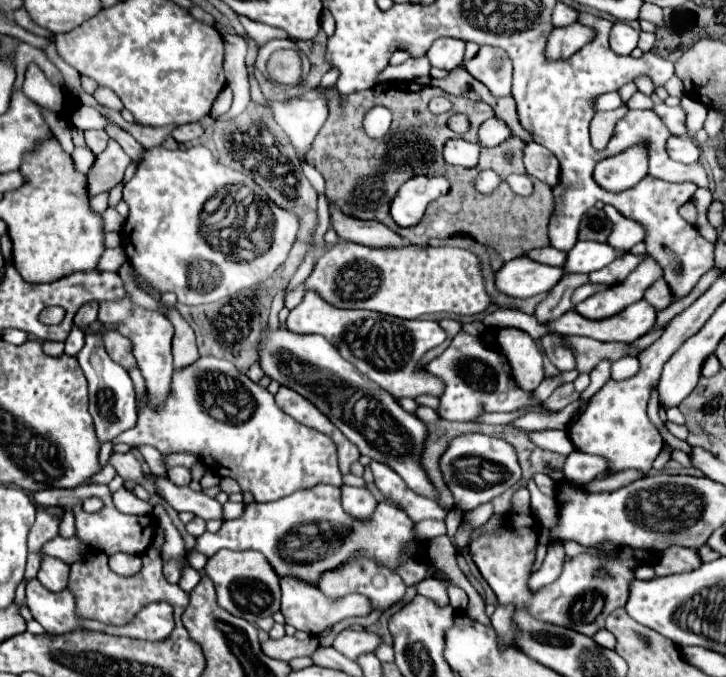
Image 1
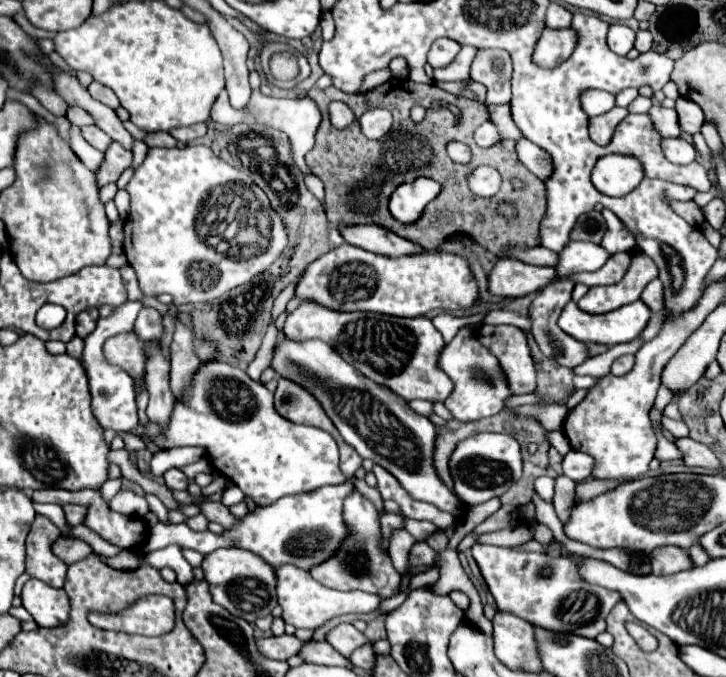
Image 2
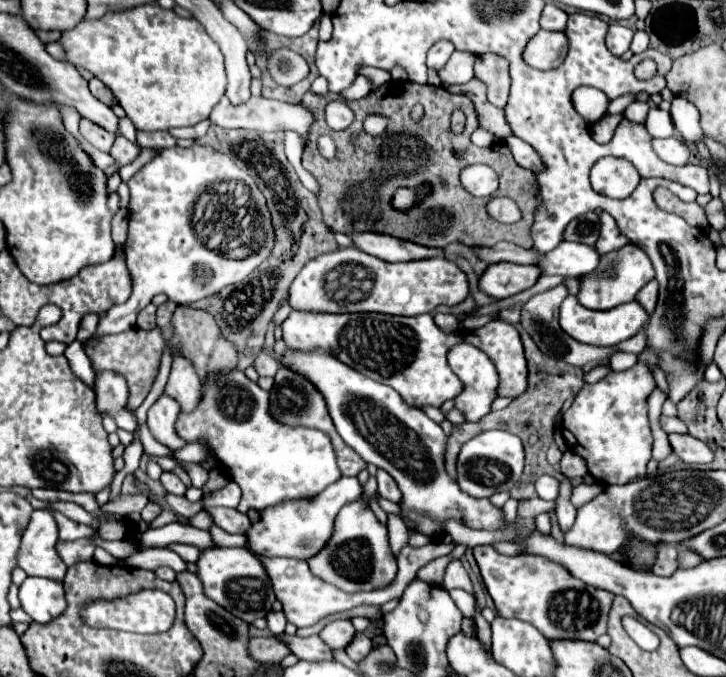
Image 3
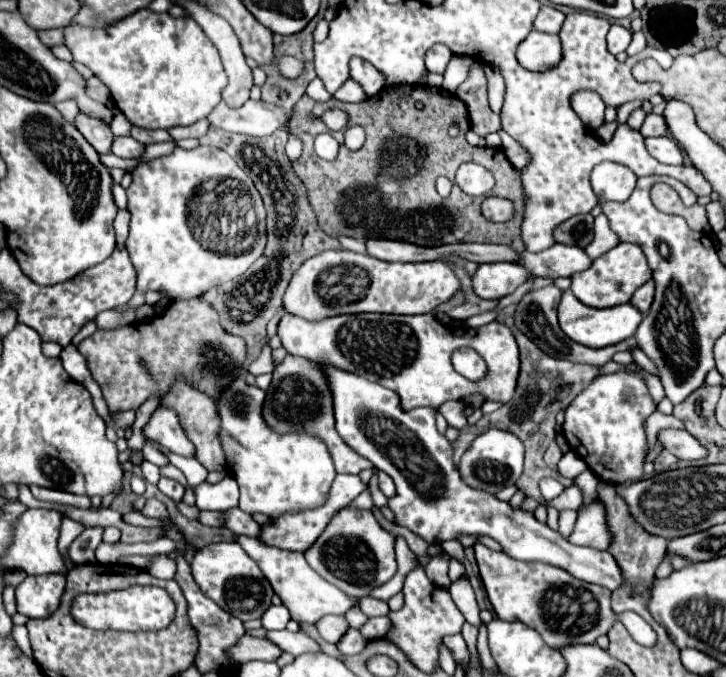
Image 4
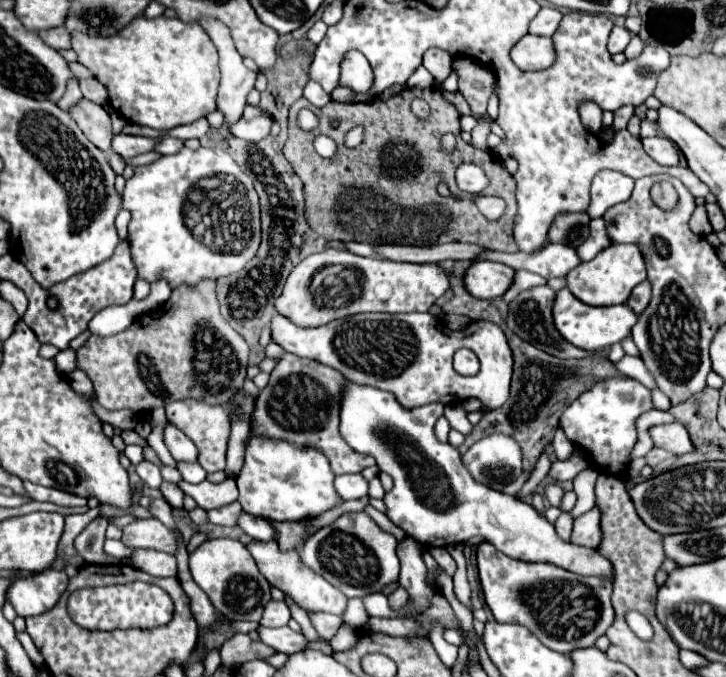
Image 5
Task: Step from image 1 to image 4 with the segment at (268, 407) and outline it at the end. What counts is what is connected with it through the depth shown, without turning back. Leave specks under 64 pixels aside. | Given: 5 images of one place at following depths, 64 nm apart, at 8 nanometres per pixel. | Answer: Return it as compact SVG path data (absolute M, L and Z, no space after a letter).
M238 378L224 390L224 398L218 400L222 416L222 444L228 460L234 460L234 478L239 485L238 507L248 514L262 512L270 518L278 518L286 512L316 510L328 500L330 486L336 476L332 458L318 438L308 434L276 434L272 432L260 410L264 402L264 390L248 386L244 378Z

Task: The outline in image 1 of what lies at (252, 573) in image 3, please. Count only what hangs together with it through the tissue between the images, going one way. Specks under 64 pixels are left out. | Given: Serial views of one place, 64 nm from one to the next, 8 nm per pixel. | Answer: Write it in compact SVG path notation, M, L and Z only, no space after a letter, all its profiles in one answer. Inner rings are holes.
M218 550L214 556L208 558L204 572L214 582L218 604L232 616L244 618L254 624L256 618L272 616L280 608L280 578L274 574L272 566L260 552ZM274 596L276 596L276 610L272 610Z

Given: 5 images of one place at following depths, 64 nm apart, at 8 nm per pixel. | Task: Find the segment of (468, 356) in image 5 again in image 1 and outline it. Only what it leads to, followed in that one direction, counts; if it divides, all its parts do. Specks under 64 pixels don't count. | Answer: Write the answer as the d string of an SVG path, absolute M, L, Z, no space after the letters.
M460 330L456 338L450 342L450 346L440 356L436 356L426 368L428 372L444 378L446 382L446 390L444 396L440 398L438 410L440 418L446 420L472 422L484 412L512 412L522 406L538 404L530 400L528 392L522 392L520 388L514 386L504 356L484 346L484 342L478 336L470 336L464 330Z

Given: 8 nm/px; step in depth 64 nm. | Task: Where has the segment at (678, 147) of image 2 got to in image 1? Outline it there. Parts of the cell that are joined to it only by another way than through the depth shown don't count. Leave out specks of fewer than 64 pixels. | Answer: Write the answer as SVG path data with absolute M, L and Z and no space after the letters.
M670 136L666 142L666 150L672 160L682 164L692 164L692 162L698 162L700 158L698 144L688 136Z

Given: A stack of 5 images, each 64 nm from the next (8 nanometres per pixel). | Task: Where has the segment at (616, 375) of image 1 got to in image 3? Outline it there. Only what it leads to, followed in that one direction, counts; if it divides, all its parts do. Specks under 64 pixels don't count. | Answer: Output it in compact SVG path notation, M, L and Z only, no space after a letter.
M616 352L616 354L610 358L610 366L612 366L614 372L628 370L628 368L632 368L636 362L638 362L638 356L628 354L628 352Z

